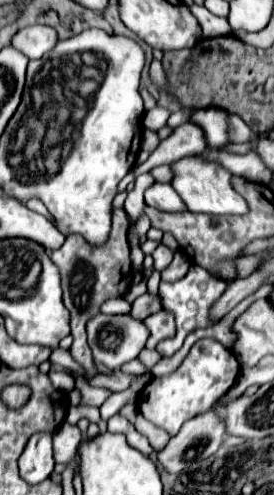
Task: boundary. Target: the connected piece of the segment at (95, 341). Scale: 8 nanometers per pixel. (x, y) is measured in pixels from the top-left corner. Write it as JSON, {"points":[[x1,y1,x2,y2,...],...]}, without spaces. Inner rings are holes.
{"points":[[97,313,87,323,87,331,93,359,109,369,119,369,123,363,135,359,149,339,145,323,131,315]]}

